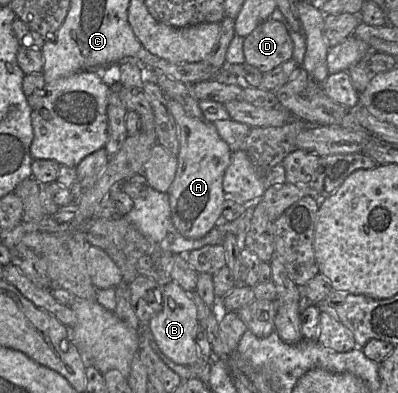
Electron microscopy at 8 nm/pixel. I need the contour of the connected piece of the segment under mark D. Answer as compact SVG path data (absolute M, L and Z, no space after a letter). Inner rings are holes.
M267 19L244 38L245 62L267 73L292 59L293 41L285 25Z

